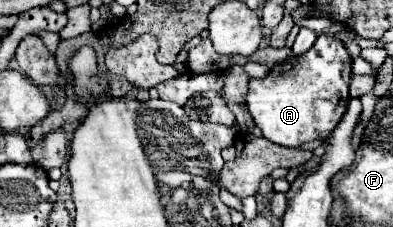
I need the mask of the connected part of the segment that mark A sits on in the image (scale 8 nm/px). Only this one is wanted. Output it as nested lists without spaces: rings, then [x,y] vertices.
[[[330,19],[330,27],[322,35],[318,35],[316,43],[304,55],[290,57],[288,61],[274,65],[264,79],[250,79],[246,105],[254,117],[254,123],[260,127],[266,139],[282,147],[300,147],[302,143],[308,143],[314,139],[326,139],[326,135],[338,125],[350,101],[348,83],[352,75],[352,57],[348,55],[346,47],[338,39],[338,33],[344,29],[346,27],[342,27],[340,21]]]

